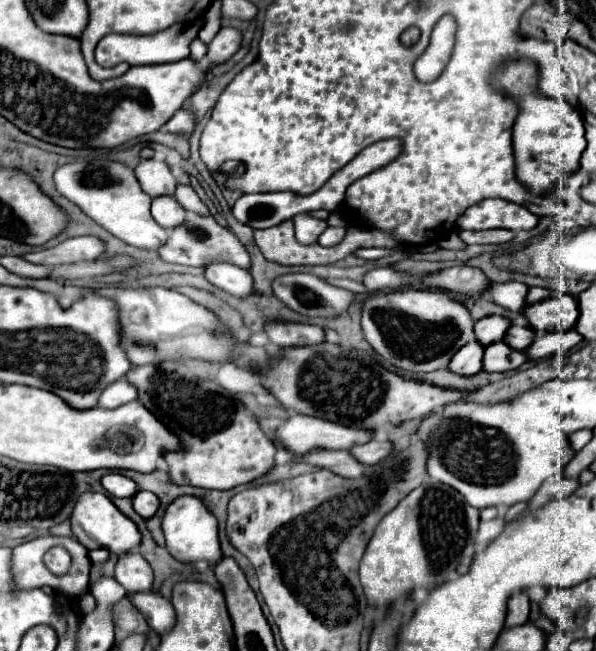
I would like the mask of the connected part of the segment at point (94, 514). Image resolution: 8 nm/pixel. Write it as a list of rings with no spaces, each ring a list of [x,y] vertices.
[[[84,492],[82,498],[78,498],[72,516],[70,516],[70,524],[72,524],[72,534],[76,536],[76,540],[86,546],[88,550],[96,550],[96,548],[108,548],[112,554],[126,554],[132,548],[136,548],[140,544],[140,532],[136,528],[136,524],[126,518],[112,502],[106,494],[102,492]]]

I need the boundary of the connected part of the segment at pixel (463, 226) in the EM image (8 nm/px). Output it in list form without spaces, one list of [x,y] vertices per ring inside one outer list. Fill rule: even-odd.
[[[488,198],[474,204],[456,220],[456,230],[492,230],[492,228],[506,228],[506,230],[532,230],[538,224],[538,216],[528,212],[524,206]]]

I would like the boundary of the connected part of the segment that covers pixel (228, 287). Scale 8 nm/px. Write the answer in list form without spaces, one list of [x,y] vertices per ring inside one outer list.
[[[210,264],[204,268],[204,276],[210,284],[234,296],[248,296],[254,292],[250,272],[234,264]]]

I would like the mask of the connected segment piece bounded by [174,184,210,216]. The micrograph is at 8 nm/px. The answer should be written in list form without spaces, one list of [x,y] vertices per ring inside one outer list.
[[[178,184],[176,186],[176,192],[174,192],[174,198],[188,210],[188,212],[196,212],[196,214],[204,214],[208,216],[208,208],[204,206],[204,202],[196,196],[196,192],[192,190],[192,186],[186,186],[186,184]]]

